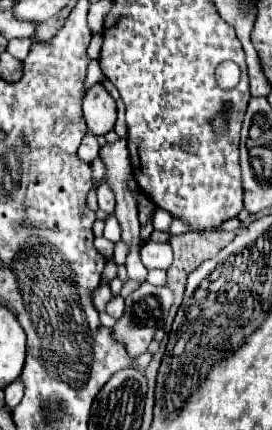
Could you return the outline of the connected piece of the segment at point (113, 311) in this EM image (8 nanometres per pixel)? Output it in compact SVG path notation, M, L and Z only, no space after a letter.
M114 297L108 305L106 305L106 313L114 319L120 319L120 315L124 315L124 299L122 297Z

